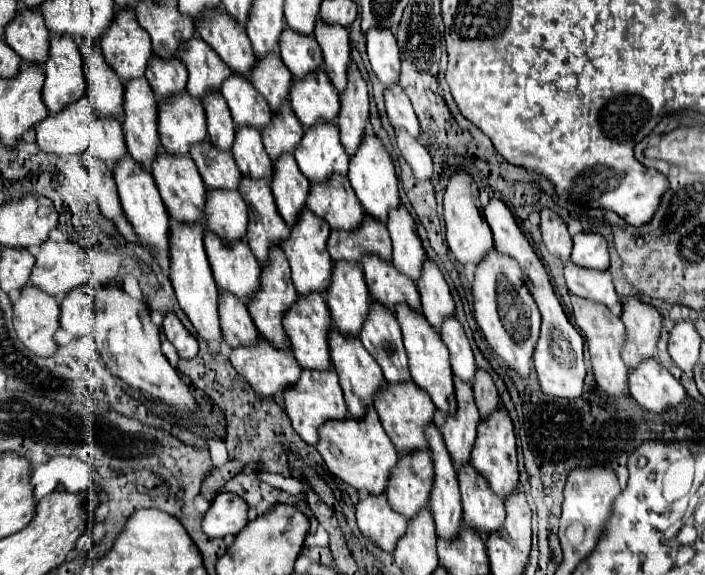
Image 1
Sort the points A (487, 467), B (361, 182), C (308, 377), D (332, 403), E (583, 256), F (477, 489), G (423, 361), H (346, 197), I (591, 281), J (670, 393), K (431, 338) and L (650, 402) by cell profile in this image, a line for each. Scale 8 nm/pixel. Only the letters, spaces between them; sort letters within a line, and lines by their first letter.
A
B
C D
E
F
G K
H
I
J L

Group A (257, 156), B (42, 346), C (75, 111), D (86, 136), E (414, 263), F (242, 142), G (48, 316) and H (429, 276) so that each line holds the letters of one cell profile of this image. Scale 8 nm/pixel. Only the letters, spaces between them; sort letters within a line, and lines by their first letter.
A F
B G
C D
E
H

